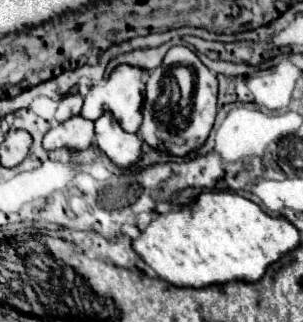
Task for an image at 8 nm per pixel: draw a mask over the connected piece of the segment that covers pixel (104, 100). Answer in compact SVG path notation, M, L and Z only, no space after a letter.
M118 66L106 84L96 84L90 88L90 92L84 98L84 106L80 116L86 120L98 120L104 112L110 112L114 120L126 130L126 132L136 132L142 124L142 100L144 100L144 82L142 82L142 70L134 66Z

